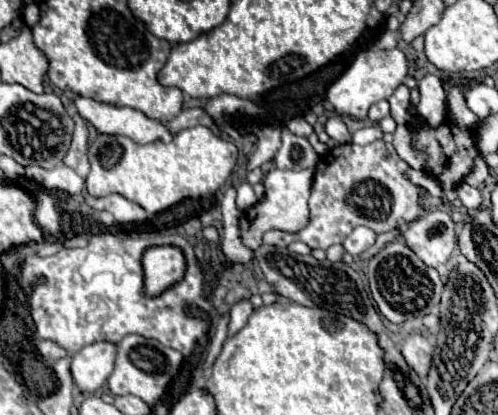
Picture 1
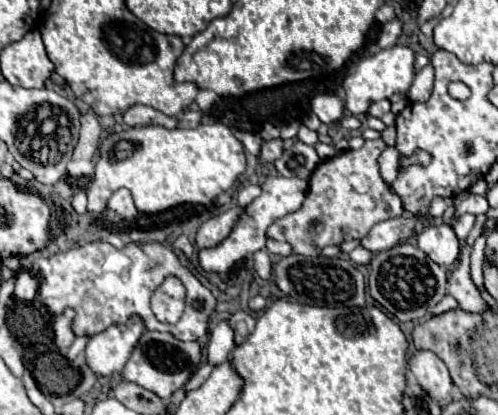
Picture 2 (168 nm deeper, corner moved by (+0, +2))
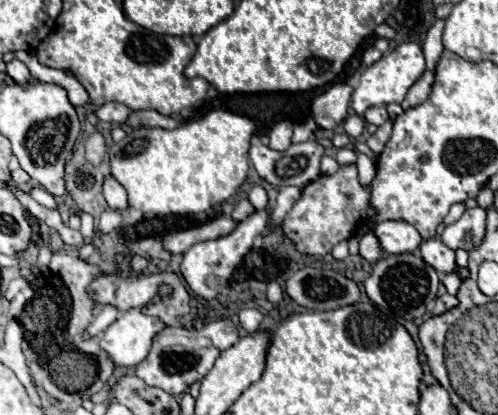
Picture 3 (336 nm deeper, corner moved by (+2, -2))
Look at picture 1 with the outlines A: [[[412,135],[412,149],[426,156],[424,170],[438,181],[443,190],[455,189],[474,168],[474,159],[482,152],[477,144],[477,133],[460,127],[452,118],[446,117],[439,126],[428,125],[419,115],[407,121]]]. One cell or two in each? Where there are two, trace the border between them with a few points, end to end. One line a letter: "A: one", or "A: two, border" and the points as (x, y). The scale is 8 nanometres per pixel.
A: one

